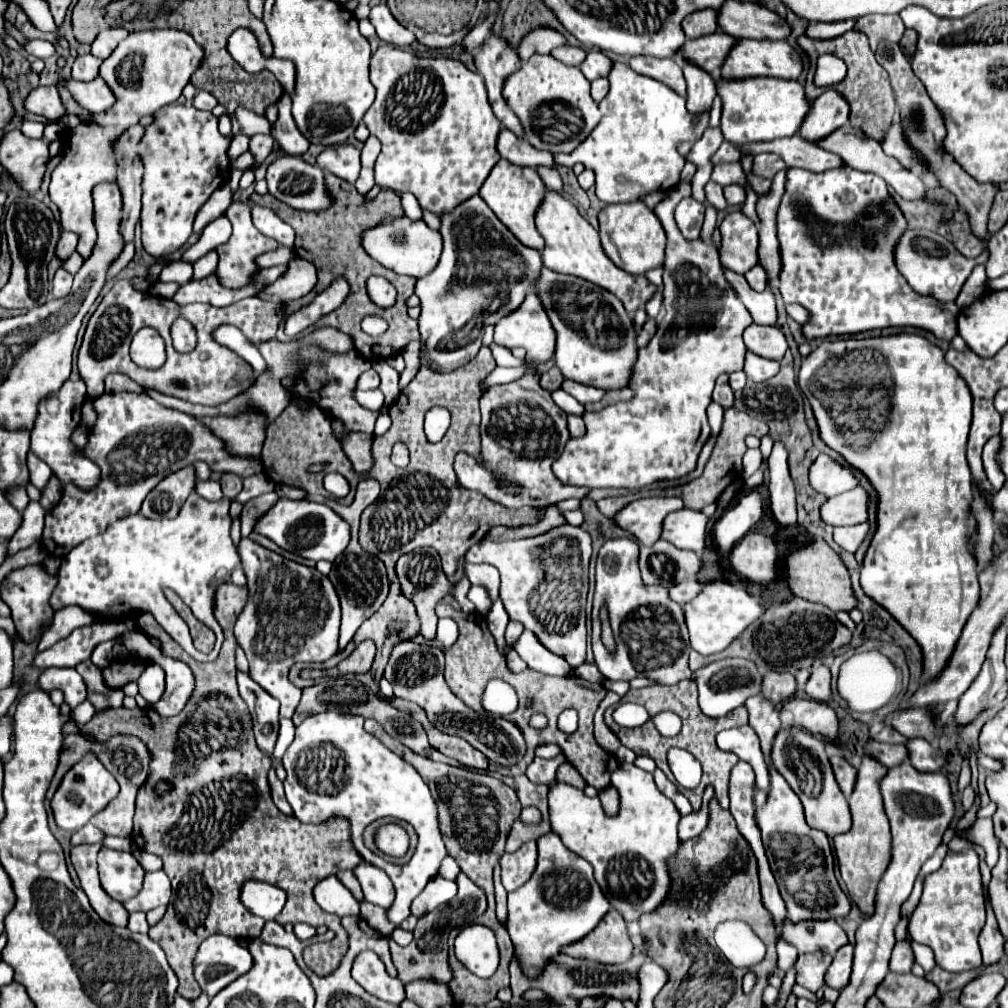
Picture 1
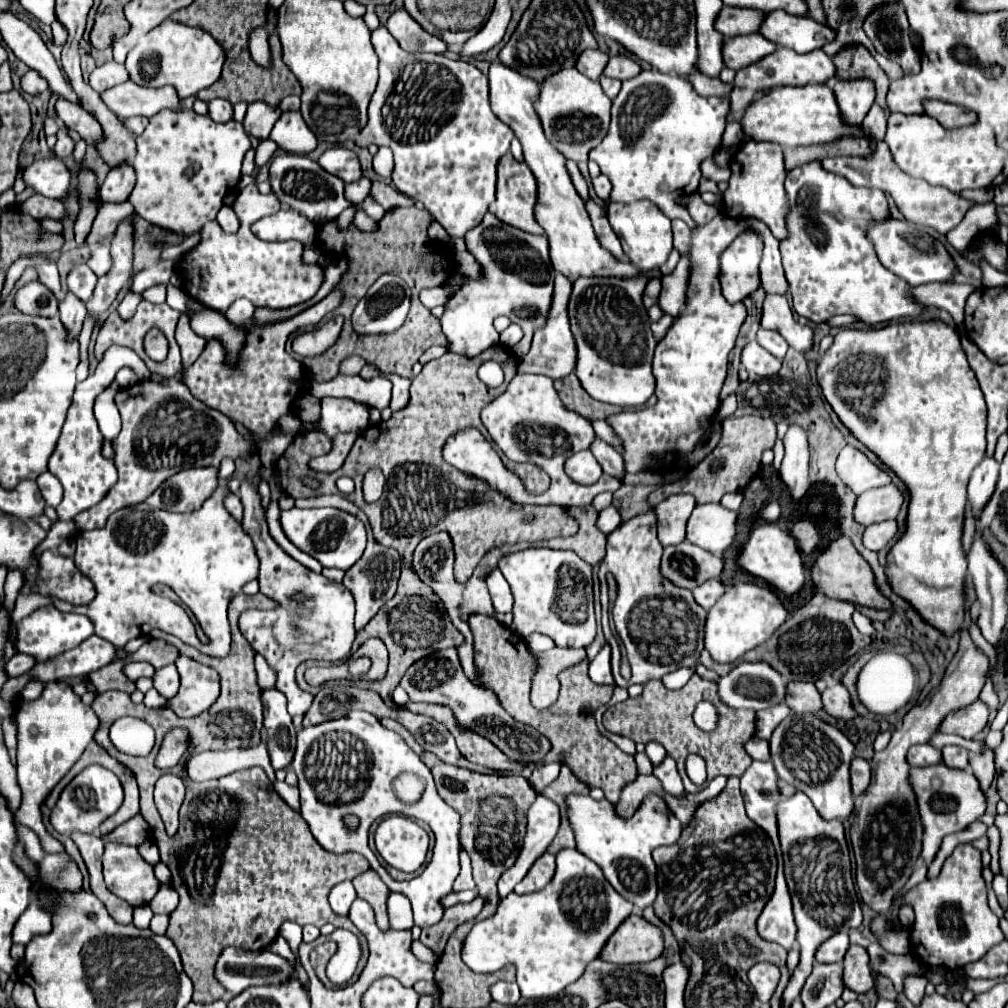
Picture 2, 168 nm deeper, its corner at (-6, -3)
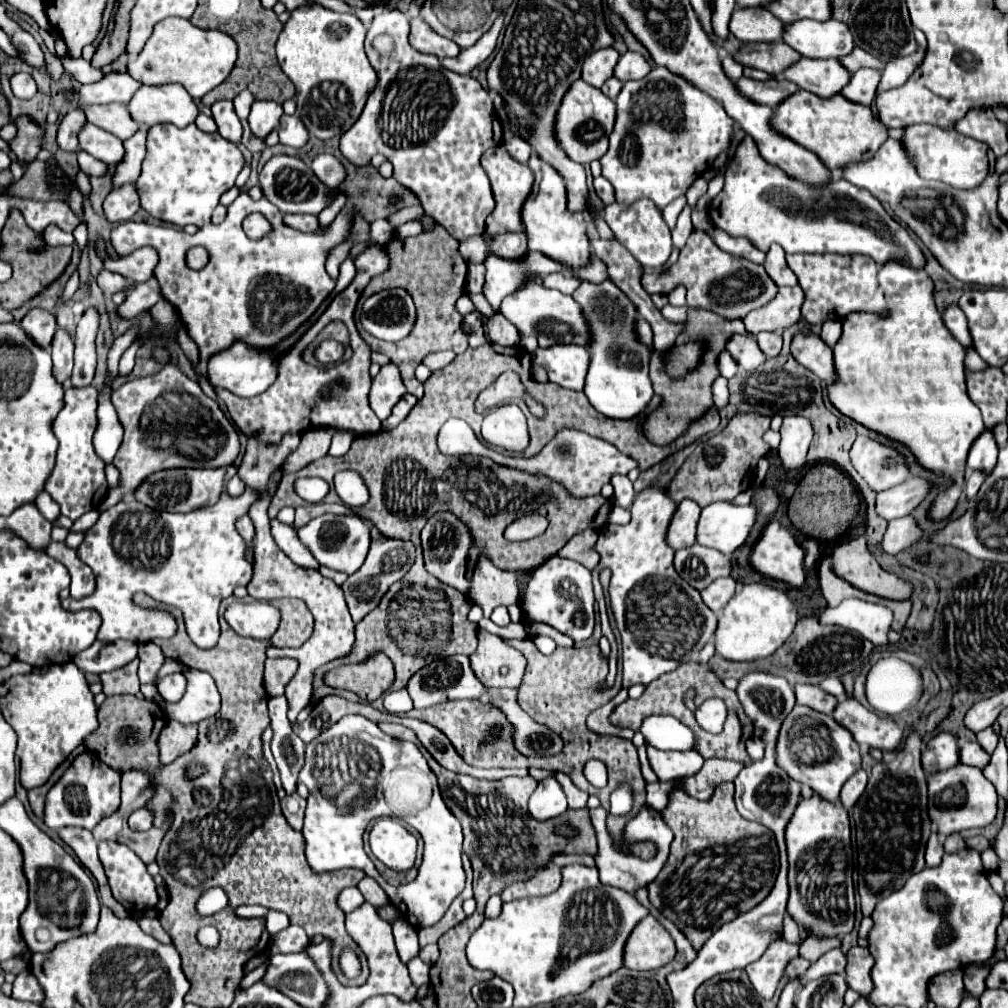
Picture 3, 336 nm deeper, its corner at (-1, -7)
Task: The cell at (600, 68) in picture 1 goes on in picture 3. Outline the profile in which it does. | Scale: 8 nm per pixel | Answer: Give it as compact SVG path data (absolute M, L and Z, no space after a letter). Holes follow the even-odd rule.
M627 51L615 67L615 77L625 83L631 79L643 79L649 71L651 71L651 63L641 53Z

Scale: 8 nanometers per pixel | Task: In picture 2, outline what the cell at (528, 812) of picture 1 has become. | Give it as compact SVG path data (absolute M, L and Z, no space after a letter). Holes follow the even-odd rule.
M538 797L530 811L528 811L528 825L526 825L526 837L520 847L520 855L516 857L516 863L500 877L498 881L498 893L500 897L506 897L512 893L514 885L524 879L532 863L546 851L550 841L554 839L560 825L560 809L550 799Z

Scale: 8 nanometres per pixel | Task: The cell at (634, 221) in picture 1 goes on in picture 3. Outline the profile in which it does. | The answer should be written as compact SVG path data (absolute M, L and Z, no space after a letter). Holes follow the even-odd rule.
M639 199L631 205L611 203L605 209L603 219L615 233L617 241L629 249L629 253L643 265L643 267L663 267L671 255L671 231L661 217L661 211L651 203L651 199Z

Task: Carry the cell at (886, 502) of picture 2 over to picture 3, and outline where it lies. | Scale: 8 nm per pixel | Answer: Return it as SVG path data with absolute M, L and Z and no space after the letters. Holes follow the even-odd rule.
M909 477L905 483L877 493L877 513L891 521L909 515L931 491L933 483L921 477Z

